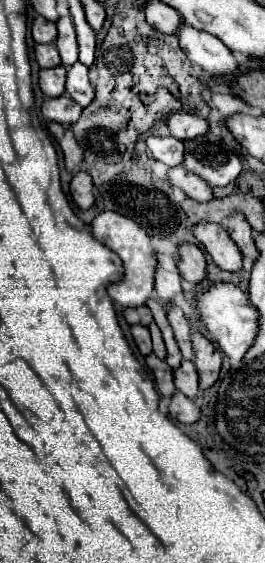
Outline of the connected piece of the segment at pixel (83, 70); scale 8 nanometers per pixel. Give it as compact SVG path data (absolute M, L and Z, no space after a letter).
M80 62L72 64L66 74L66 92L80 106L88 106L94 98L94 88L88 82L88 68Z

